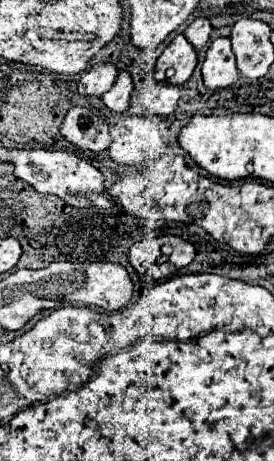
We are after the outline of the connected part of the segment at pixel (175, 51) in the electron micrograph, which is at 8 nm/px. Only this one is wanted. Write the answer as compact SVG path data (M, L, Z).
M177 35L165 47L161 57L157 59L157 67L155 67L153 79L163 83L165 81L165 71L173 67L177 75L171 79L171 83L173 85L183 85L193 75L195 65L197 65L197 53L195 53L195 49L191 47L191 43L183 35Z

